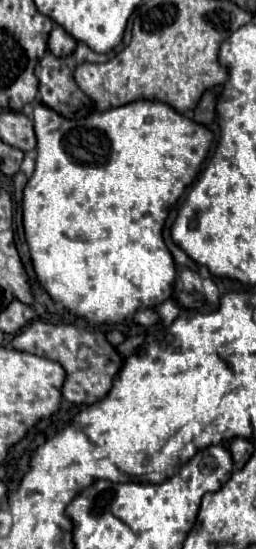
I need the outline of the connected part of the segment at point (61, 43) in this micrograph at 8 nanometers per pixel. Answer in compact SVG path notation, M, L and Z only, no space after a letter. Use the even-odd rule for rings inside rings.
M56 25L50 31L50 37L48 37L48 49L56 57L66 57L66 55L70 55L76 49L76 41L62 27Z

